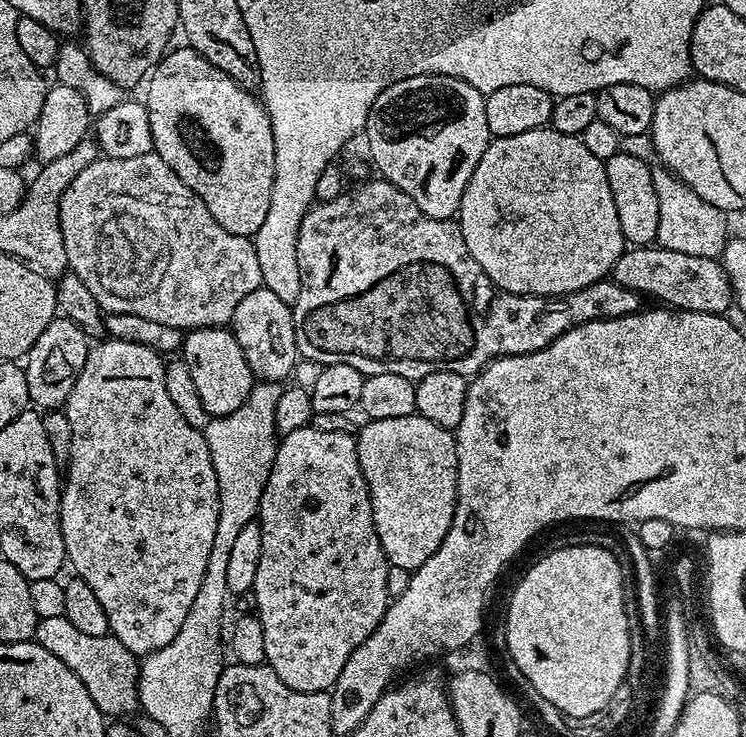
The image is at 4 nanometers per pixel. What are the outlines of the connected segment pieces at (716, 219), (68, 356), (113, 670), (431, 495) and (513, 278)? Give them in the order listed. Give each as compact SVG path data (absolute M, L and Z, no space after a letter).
M653 167L654 190L658 194L658 234L655 243L666 250L678 250L678 254L690 254L711 260L723 257L727 246L729 217L718 206L710 206L698 198L690 186L679 180L669 168Z
M62 314L51 320L42 334L38 334L38 342L34 342L22 364L28 398L37 409L56 410L67 405L70 390L74 390L74 382L78 382L78 374L82 374L82 366L86 366L89 347L88 335Z
M66 617L44 618L37 621L35 643L43 646L59 661L77 674L82 684L90 691L91 698L106 716L124 716L139 705L137 684L139 681L139 659L133 655L116 636L94 636L85 634L71 625Z
M413 414L406 418L368 420L365 425L365 428L363 425L363 427L359 429L355 439L358 462L361 463L362 474L365 475L366 486L370 490L372 517L374 518L374 526L378 530L378 542L382 542L382 550L386 554L389 565L391 565L393 569L401 568L404 574L411 574L416 571L418 566L422 566L422 562L426 562L426 558L430 558L430 554L434 554L438 550L438 546L442 546L442 542L450 530L452 519L456 513L456 437L449 429L438 426L434 422L422 418L419 414Z
M551 126L526 130L526 134L510 134L497 136L490 141L486 154L474 166L474 174L470 174L470 182L462 194L458 223L462 230L462 238L466 238L466 250L474 254L474 262L482 266L485 277L492 280L497 289L513 292L519 296L565 296L571 292L582 290L594 282L605 279L611 273L614 262L626 251L626 241L622 234L622 226L618 226L618 210L614 206L614 194L610 194L610 182L606 182L604 161L590 154L583 145L581 137L562 134Z

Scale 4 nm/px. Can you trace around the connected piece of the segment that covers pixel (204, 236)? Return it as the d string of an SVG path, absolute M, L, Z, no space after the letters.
M155 151L150 154L138 154L138 158L98 158L66 186L66 190L60 196L60 225L62 226L62 242L66 242L66 258L70 271L82 278L90 289L90 294L99 302L105 313L111 314L138 314L142 318L151 318L154 322L162 322L162 326L174 326L181 330L193 328L222 328L231 325L234 309L238 302L246 298L254 290L263 285L262 266L258 266L258 250L255 243L249 237L230 234L226 226L218 226L214 214L206 210L206 202L162 162L162 158L156 155Z

